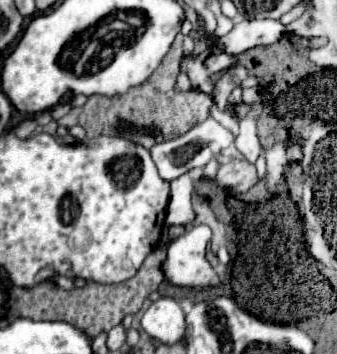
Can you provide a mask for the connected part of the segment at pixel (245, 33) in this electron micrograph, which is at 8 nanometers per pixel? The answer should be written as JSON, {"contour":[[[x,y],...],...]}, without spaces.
{"contour":[[[242,20],[218,40],[218,46],[226,54],[242,54],[250,48],[278,42],[284,34],[286,26],[282,26],[278,20]]]}

